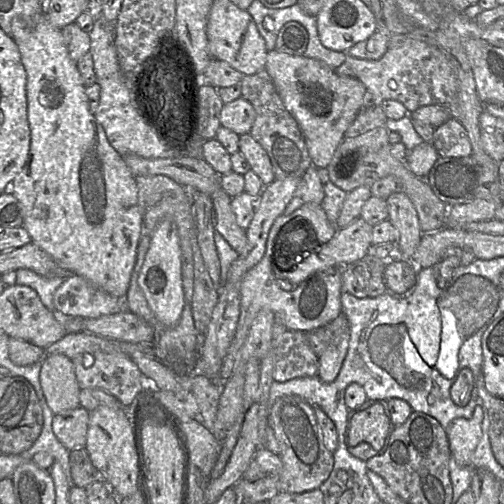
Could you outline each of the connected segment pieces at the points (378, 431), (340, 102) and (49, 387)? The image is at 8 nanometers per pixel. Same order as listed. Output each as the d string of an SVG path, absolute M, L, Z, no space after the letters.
M375 403L349 417L347 446L365 442L380 451L393 427L383 403Z
M269 51L265 70L285 108L297 121L314 167L326 169L349 126L362 110L365 86L356 78L340 76L325 63L305 56Z
M46 354L40 370L40 385L54 415L80 407L80 387L72 361L62 354Z

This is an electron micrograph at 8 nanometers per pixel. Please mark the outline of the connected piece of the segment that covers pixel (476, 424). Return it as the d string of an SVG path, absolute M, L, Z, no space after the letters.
M476 406L471 419L457 418L447 429L448 441L452 456L460 465L470 466L471 455L475 451L481 437L481 421L483 412Z

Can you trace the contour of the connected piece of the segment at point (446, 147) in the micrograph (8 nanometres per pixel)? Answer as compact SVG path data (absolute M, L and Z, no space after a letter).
M454 118L434 130L433 146L441 158L466 157L473 153L466 129Z

